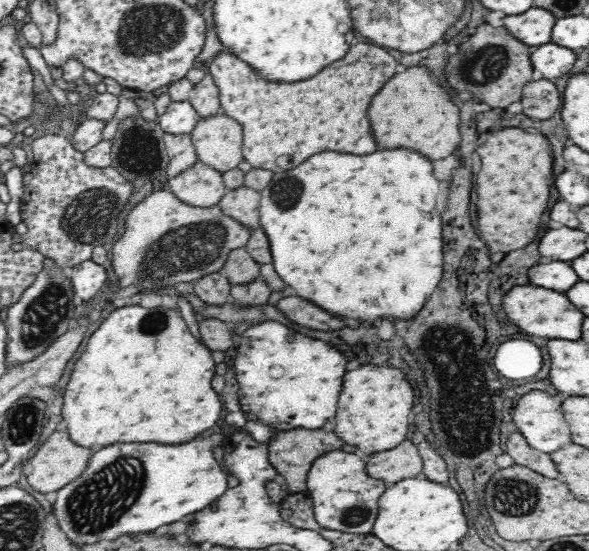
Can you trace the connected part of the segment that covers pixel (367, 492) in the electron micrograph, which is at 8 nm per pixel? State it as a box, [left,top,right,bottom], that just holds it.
[306,450,387,534]

